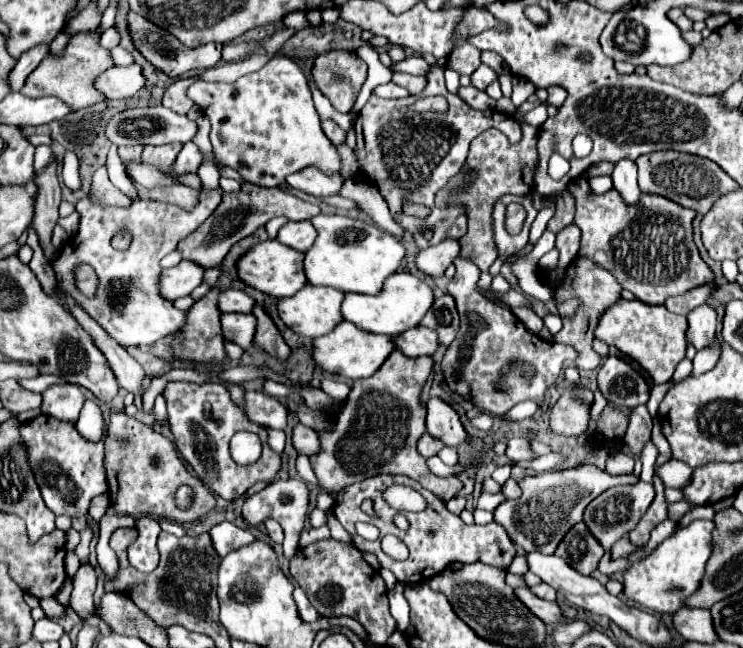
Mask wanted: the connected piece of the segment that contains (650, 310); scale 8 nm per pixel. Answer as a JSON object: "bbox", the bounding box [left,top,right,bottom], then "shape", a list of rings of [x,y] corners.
{"bbox":[596,298,686,386],"shape":[[[620,298],[600,316],[596,338],[636,360],[650,374],[652,384],[656,386],[668,382],[678,362],[686,358],[686,328],[686,318],[668,312],[664,306],[648,306],[640,300]]]}

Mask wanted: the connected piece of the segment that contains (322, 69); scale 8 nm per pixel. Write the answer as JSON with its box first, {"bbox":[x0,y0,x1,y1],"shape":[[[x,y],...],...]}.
{"bbox":[312,50,366,114],"shape":[[[332,50],[314,60],[312,76],[332,106],[346,114],[366,80],[366,64],[344,50]]]}

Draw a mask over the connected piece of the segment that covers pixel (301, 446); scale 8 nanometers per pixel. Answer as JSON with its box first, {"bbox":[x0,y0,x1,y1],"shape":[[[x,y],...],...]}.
{"bbox":[292,422,320,456],"shape":[[[298,422],[298,424],[294,426],[294,430],[292,430],[292,444],[294,444],[294,448],[296,448],[300,454],[308,454],[308,456],[316,454],[318,448],[320,448],[318,434],[316,434],[312,428],[308,428],[308,426],[300,424],[300,422]]]}

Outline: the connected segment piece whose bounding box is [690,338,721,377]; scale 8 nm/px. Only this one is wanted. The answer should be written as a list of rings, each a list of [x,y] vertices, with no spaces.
[[[716,338],[713,346],[696,353],[694,359],[692,360],[693,370],[690,373],[690,376],[699,376],[704,372],[711,370],[716,365],[720,354],[720,341]]]

